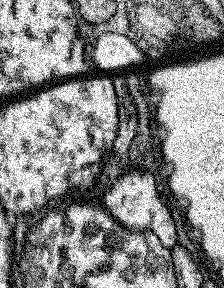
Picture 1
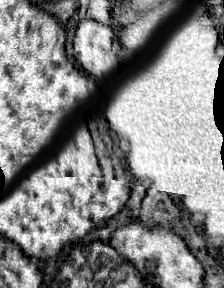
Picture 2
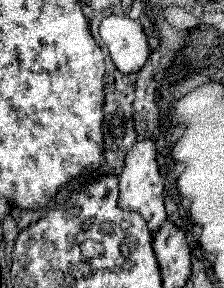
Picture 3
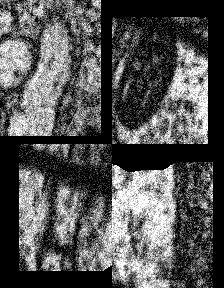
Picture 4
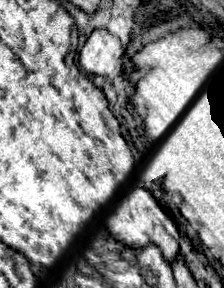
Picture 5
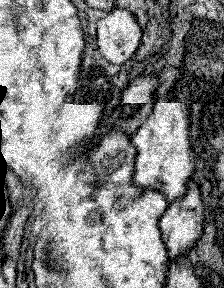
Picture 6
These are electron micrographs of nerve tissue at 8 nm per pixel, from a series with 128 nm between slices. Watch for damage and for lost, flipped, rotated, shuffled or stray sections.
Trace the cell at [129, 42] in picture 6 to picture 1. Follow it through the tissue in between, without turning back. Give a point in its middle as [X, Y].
[116, 55]

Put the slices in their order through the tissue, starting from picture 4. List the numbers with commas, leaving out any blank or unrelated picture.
4, 6, 3, 1, 5, 2

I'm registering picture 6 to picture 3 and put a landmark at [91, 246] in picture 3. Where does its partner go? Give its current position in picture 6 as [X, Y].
[100, 247]

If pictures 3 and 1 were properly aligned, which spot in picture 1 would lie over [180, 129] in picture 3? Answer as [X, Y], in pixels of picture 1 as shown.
[178, 112]

